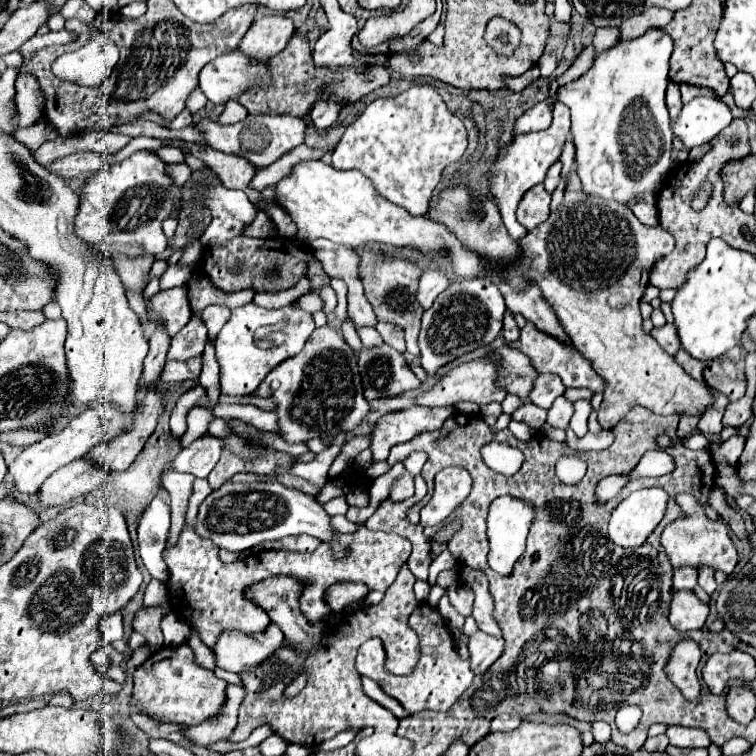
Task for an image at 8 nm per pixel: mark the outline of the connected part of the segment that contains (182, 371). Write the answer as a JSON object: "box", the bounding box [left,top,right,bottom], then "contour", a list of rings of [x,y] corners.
{"box":[161,356,201,383],"contour":[[[201,356],[185,361],[167,361],[161,373],[162,383],[182,383],[183,380],[197,380],[201,372]]]}

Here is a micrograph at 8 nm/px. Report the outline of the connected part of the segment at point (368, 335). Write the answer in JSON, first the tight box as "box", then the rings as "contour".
{"box":[357,328,383,348],"contour":[[[363,328],[363,330],[357,330],[361,342],[365,348],[377,348],[377,346],[383,346],[383,338],[381,334],[375,330],[375,328]]]}

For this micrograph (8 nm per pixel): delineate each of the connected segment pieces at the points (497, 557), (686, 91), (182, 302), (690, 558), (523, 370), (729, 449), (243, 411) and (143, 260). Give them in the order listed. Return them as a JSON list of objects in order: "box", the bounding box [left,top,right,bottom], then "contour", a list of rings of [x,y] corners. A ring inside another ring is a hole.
[{"box":[487,496,533,574],"contour":[[[501,496],[489,506],[489,518],[487,518],[489,544],[491,544],[489,566],[495,572],[509,574],[513,570],[513,564],[525,551],[525,547],[521,547],[521,544],[524,544],[525,538],[527,538],[531,520],[533,520],[533,506],[529,502],[523,502],[523,500],[511,498],[511,496]]]},{"box":[681,84,715,102],"contour":[[[681,84],[681,96],[683,96],[683,102],[687,102],[687,100],[693,100],[695,96],[715,96],[715,94],[711,92],[711,88],[695,88],[689,84]]]},{"box":[147,286,191,336],"contour":[[[177,286],[171,290],[161,290],[151,298],[151,310],[147,308],[151,322],[163,320],[167,334],[175,336],[191,320],[189,286]]]},{"box":[661,492,737,574],"contour":[[[687,492],[677,494],[677,504],[681,506],[683,516],[679,516],[671,524],[667,524],[663,534],[661,534],[661,546],[665,548],[665,552],[669,556],[669,562],[675,568],[683,568],[683,566],[703,568],[703,566],[709,566],[713,570],[721,570],[725,574],[731,574],[737,565],[737,550],[735,550],[735,544],[729,536],[727,524],[721,518],[719,520],[709,520],[707,514],[705,514],[703,504],[695,496],[689,496]]]},{"box":[495,346,539,400],"contour":[[[501,346],[495,352],[501,354],[503,366],[505,366],[503,378],[499,380],[499,384],[505,386],[509,394],[515,394],[521,400],[527,400],[539,372],[535,372],[535,368],[531,368],[531,360],[527,360],[527,356],[523,356],[523,352],[519,352],[517,348]]]},{"box":[713,434,745,466],"contour":[[[743,434],[731,436],[727,442],[721,444],[721,448],[717,452],[713,452],[713,460],[717,464],[727,462],[729,466],[735,466],[737,460],[739,460],[739,456],[741,456],[741,452],[743,452],[743,444],[745,444],[745,436]]]},{"box":[213,404,279,433],"contour":[[[221,404],[213,408],[215,416],[222,419],[237,418],[256,428],[272,433],[279,433],[277,416],[274,412],[264,411],[252,405]]]},{"box":[113,254,155,294],"contour":[[[119,254],[113,256],[115,272],[123,280],[125,288],[135,290],[139,294],[145,292],[145,286],[149,282],[149,270],[153,262],[155,262],[153,256],[137,256],[135,260],[131,260],[129,256],[119,256]]]}]

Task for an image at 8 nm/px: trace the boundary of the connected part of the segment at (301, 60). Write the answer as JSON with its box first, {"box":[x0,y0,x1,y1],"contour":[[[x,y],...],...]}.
{"box":[239,34,391,116],"contour":[[[295,34],[291,38],[291,42],[287,44],[287,48],[271,58],[271,72],[273,72],[271,86],[245,92],[239,98],[239,102],[251,114],[255,114],[255,112],[285,112],[291,116],[303,116],[313,106],[315,98],[327,98],[333,94],[343,102],[355,102],[355,100],[363,98],[365,94],[373,92],[375,88],[385,86],[391,80],[387,68],[383,68],[383,66],[375,66],[369,72],[357,72],[353,68],[327,70],[327,68],[315,66],[313,58],[311,58],[309,42],[301,34]]]}

